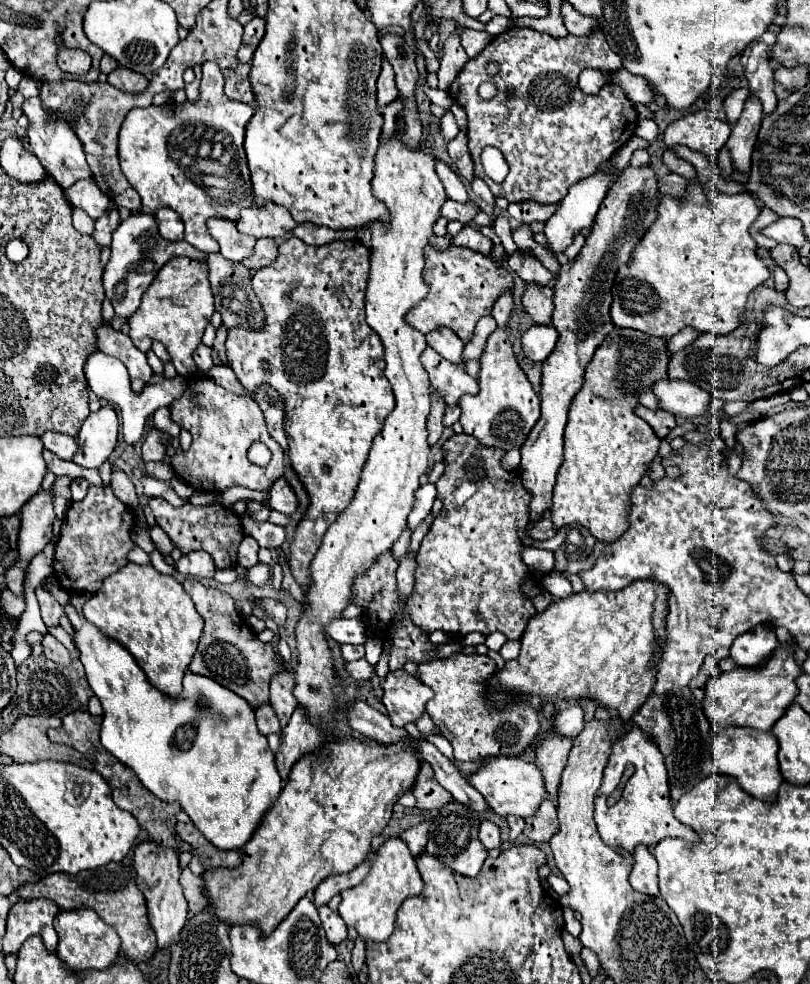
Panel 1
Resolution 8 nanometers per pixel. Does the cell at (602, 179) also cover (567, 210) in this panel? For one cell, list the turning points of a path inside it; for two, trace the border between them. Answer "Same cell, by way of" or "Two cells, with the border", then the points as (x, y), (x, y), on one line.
Same cell, by way of (586, 199)

